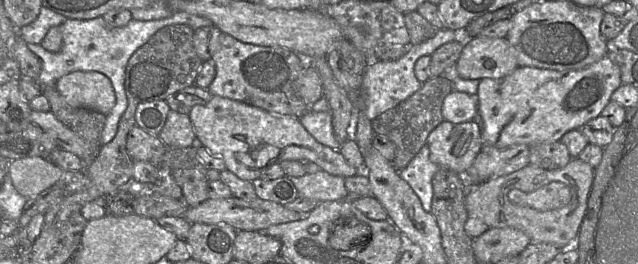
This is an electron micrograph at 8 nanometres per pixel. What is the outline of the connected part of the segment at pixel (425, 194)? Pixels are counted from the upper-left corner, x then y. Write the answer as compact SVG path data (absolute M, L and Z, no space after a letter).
M425 145L410 163L399 171L399 175L411 186L427 212L431 212L432 178L438 168L439 166L430 160L429 148Z

